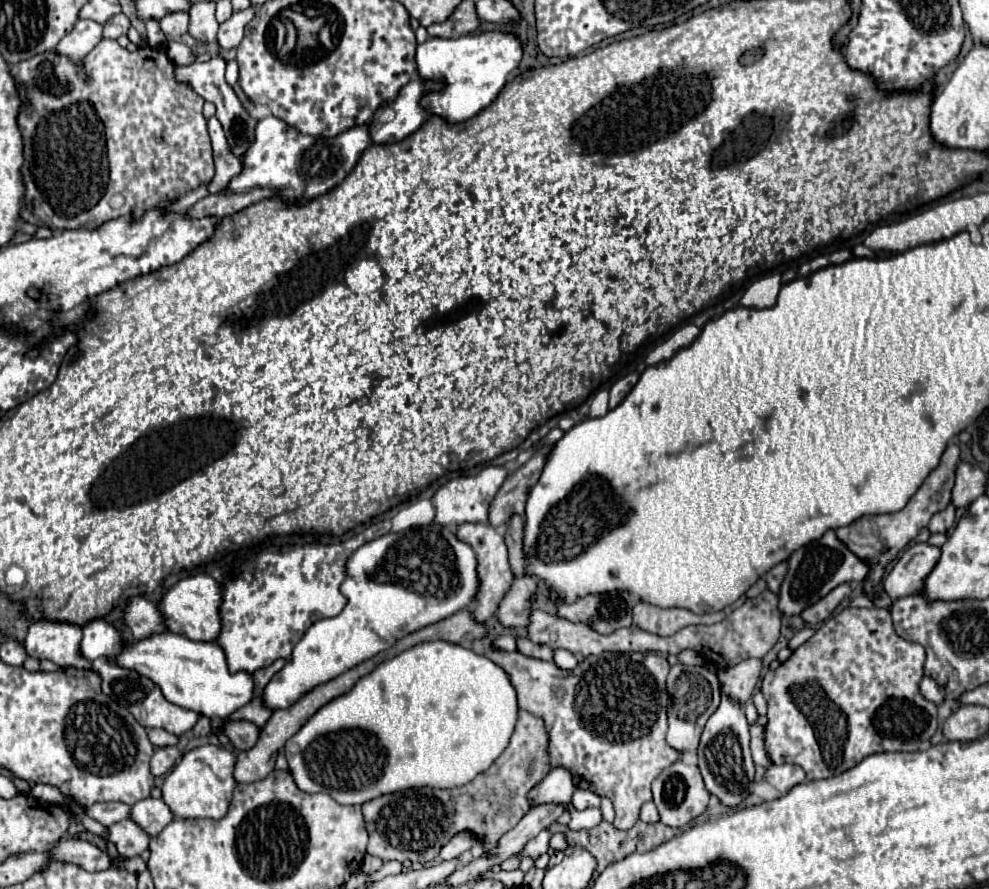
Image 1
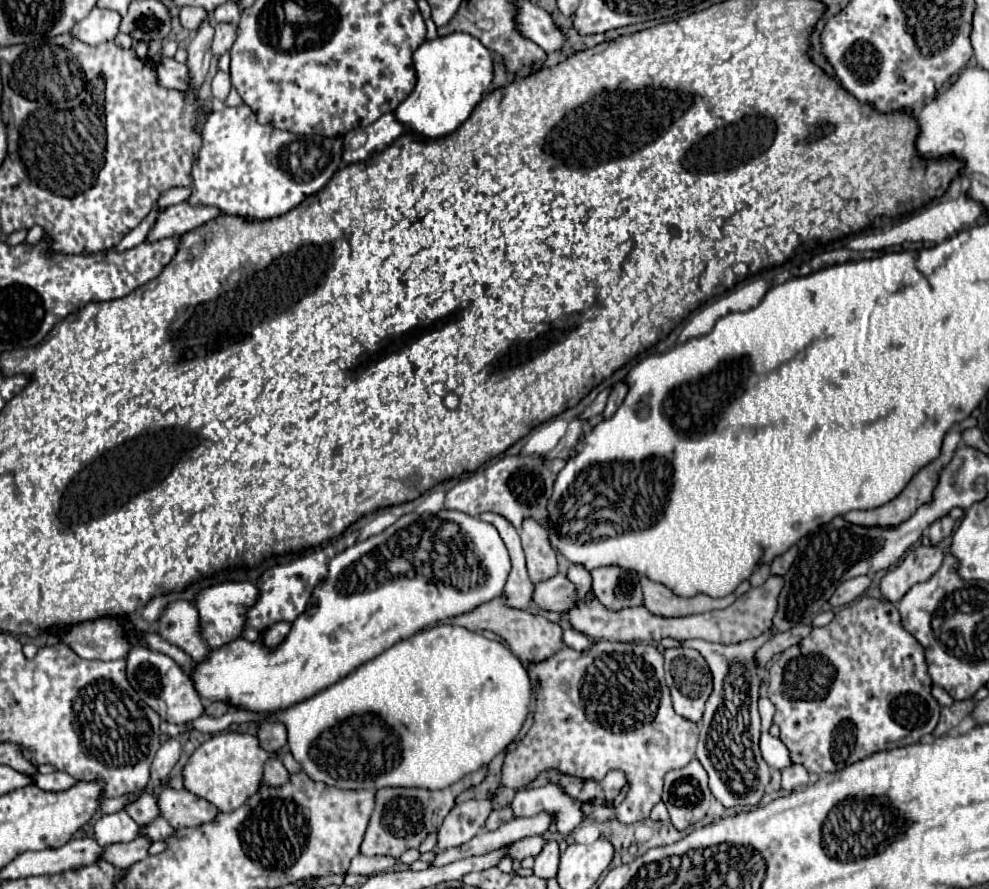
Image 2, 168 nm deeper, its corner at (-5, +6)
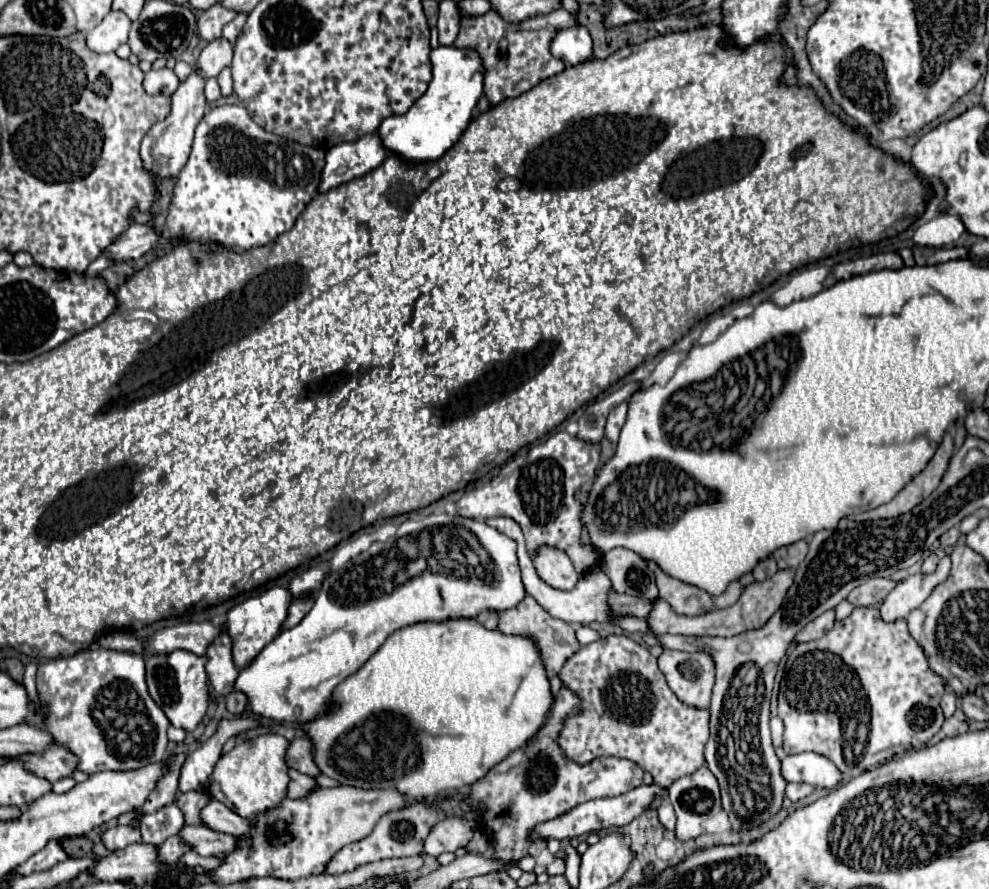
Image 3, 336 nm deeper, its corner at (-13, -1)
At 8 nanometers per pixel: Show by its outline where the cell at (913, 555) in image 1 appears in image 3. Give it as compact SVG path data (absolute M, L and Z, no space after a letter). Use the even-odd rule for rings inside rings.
M945 556L937 564L935 572L931 572L931 574L917 572L909 578L901 580L887 594L887 598L881 604L883 620L893 622L893 620L899 620L899 618L907 618L907 614L911 610L915 610L917 606L923 604L923 600L933 592L933 588L937 588L941 582L947 580L949 568L951 568L951 560L949 560L949 556Z

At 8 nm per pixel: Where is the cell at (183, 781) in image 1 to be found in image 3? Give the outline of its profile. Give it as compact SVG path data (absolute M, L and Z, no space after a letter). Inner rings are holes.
M263 734L235 744L235 748L223 754L215 764L215 770L205 786L207 794L213 800L223 802L229 810L233 810L243 818L279 806L287 790L287 764L285 764L287 744L289 742L279 734Z

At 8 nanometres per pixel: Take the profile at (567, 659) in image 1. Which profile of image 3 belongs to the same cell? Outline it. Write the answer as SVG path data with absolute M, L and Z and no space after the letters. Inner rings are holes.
M579 626L577 628L577 640L579 640L581 646L585 646L585 644L591 644L591 642L597 642L599 634L595 630L587 628L587 626Z

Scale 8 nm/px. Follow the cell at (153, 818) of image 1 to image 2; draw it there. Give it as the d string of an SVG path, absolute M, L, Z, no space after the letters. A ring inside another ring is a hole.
M167 787L159 795L161 815L175 827L199 827L203 823L213 823L217 819L219 809L189 791L175 791Z

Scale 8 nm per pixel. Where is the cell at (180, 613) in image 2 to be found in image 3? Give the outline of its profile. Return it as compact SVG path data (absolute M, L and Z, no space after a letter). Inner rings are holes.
M219 634L207 648L207 676L217 696L229 694L235 682L237 668L231 662L231 638L227 634Z

